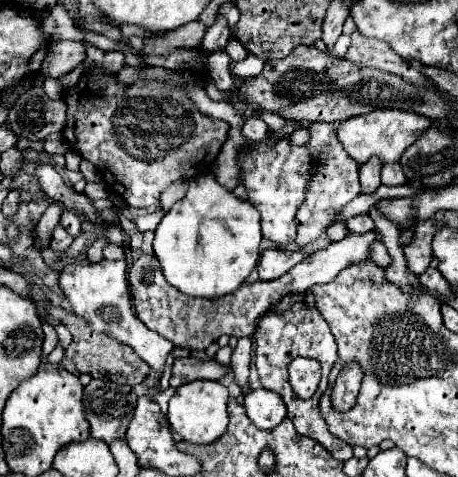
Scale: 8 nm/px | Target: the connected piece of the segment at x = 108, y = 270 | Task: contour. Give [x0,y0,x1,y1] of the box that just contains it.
[58,261,174,375]

